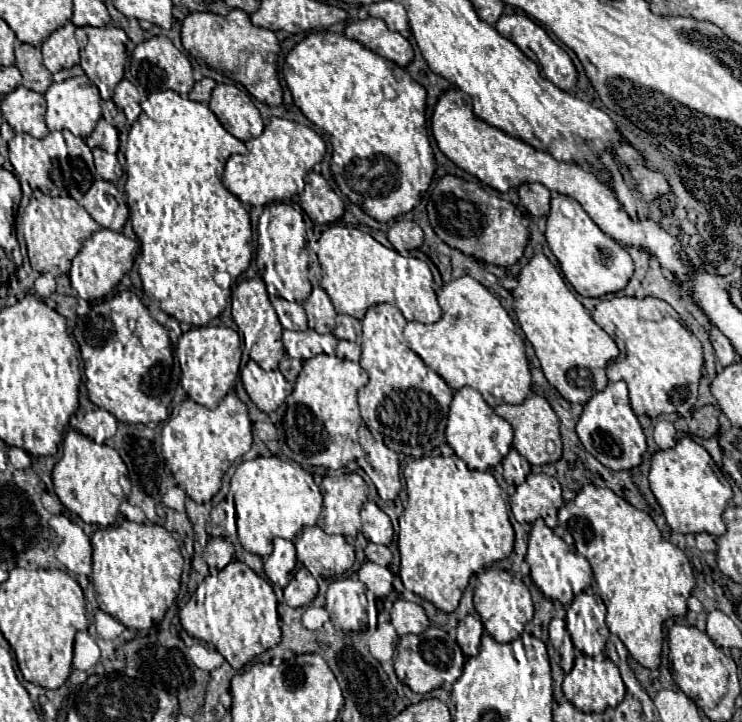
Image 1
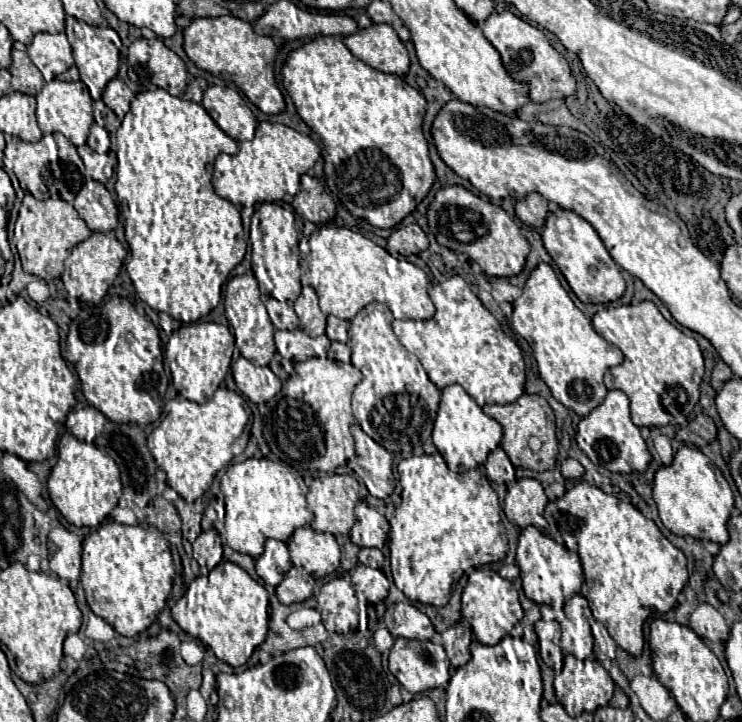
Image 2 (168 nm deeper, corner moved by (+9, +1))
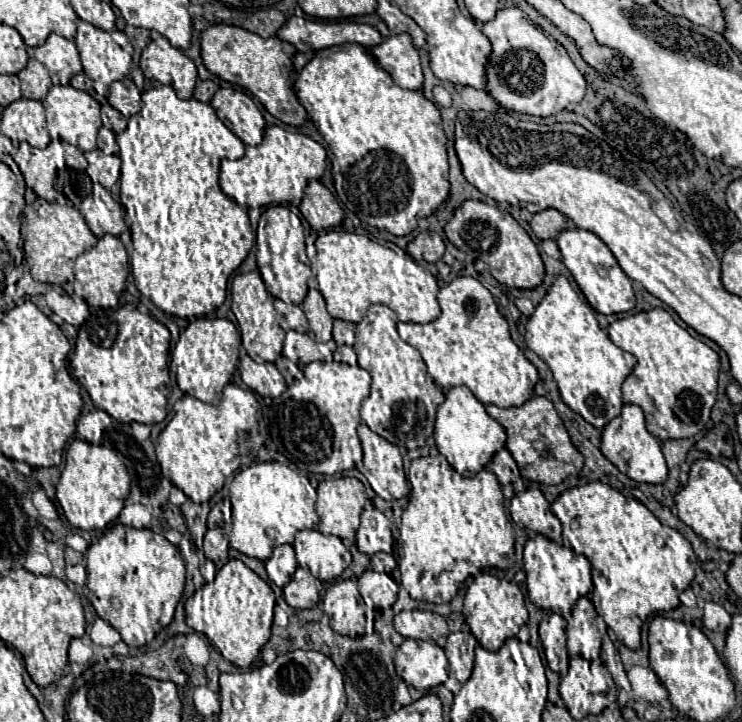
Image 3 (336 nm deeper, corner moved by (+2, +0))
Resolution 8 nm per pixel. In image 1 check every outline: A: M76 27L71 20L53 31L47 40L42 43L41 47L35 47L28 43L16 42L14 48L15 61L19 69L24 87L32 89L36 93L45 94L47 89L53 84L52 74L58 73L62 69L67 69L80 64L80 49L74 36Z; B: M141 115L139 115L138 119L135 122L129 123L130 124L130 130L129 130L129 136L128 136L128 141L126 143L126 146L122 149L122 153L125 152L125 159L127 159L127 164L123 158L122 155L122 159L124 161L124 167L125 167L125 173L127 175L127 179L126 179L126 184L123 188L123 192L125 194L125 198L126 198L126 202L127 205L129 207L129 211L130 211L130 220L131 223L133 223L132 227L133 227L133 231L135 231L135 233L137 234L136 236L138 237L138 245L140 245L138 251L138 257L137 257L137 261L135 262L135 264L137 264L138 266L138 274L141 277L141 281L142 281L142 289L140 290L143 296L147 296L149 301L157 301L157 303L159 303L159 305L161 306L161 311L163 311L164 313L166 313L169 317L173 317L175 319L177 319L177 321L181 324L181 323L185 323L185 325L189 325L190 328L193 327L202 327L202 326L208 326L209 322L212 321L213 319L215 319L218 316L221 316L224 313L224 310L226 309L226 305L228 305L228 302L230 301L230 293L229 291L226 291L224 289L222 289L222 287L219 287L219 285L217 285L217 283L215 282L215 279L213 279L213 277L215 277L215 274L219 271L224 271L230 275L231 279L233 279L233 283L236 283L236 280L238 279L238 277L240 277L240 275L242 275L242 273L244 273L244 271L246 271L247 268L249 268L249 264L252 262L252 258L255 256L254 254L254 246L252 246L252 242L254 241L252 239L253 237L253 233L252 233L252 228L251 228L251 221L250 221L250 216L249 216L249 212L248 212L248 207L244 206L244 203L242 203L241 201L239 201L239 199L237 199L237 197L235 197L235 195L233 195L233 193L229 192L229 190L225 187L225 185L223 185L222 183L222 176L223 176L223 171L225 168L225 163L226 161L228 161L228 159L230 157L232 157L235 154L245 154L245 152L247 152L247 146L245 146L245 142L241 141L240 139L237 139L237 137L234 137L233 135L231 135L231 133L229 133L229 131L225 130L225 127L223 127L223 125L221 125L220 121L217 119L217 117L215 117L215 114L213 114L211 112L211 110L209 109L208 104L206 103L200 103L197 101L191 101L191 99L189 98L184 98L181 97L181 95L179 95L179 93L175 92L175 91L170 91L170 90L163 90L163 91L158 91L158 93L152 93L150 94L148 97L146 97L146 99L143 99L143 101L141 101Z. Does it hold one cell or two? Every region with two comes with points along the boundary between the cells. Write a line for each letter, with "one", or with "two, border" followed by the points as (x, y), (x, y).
A: two, border (41, 47), (42, 63), (52, 73)
B: one

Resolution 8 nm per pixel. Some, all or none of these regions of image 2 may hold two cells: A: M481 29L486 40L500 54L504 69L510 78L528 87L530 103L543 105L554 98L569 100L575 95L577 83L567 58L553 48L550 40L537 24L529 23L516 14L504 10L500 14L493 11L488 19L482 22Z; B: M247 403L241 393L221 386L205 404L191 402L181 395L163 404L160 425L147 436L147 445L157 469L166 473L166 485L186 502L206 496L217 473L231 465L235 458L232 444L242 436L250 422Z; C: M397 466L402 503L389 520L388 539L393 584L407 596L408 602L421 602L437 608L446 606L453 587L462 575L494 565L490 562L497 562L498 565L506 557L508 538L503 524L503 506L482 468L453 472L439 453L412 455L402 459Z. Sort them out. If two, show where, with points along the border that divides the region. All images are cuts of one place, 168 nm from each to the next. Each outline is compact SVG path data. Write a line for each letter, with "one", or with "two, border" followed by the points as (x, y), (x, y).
A: one
B: one
C: one

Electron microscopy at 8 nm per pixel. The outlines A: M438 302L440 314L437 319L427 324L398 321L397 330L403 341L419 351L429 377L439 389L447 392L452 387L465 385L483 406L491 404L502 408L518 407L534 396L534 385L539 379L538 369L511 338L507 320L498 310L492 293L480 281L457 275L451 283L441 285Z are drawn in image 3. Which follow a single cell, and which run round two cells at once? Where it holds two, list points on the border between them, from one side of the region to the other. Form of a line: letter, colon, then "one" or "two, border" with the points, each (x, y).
A: one

